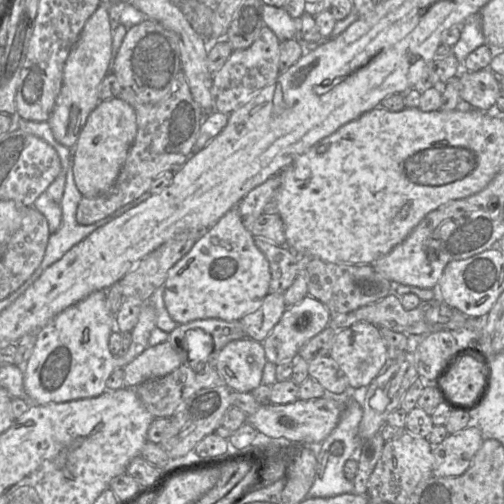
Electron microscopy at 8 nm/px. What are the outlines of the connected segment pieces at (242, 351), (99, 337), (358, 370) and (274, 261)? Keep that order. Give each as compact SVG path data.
M245 337L223 347L216 370L232 391L251 392L261 384L266 362L262 342Z
M107 290L95 291L60 312L36 332L36 344L28 362L23 367L24 389L31 404L46 405L100 396L107 390L106 381L112 372L117 368L124 368L149 346L150 334L156 327L156 317L155 308L149 302L142 304L138 322L131 331L132 342L128 351L122 356L113 356L109 350L109 338L116 330L116 326L115 316L108 307Z
M357 322L337 330L329 356L347 376L349 386L354 388L368 386L374 378L386 370L389 361L379 327L368 322Z
M254 237L255 245L268 260L271 281L269 293L283 294L293 283L298 271L292 249L278 246L262 237Z

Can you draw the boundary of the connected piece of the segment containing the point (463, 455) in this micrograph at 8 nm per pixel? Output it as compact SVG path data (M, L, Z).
M475 423L447 437L439 444L432 445L435 477L462 475L470 466L475 453L483 443L481 431Z

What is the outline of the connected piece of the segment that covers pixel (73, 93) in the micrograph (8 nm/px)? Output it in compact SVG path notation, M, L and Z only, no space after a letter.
M99 6L86 21L76 43L72 47L63 70L60 93L48 123L57 142L74 150L80 132L88 116L99 104L98 87L107 75L112 52L113 31L105 6Z

